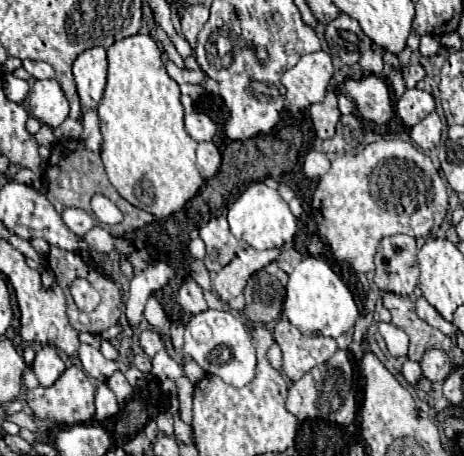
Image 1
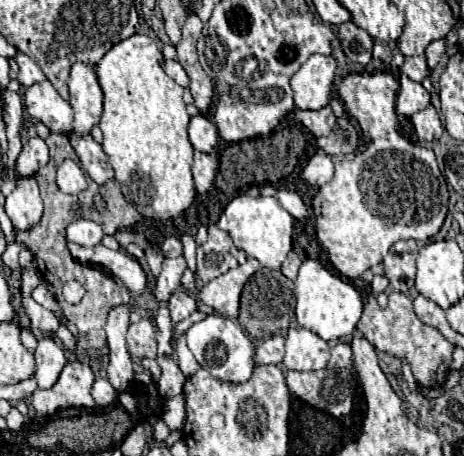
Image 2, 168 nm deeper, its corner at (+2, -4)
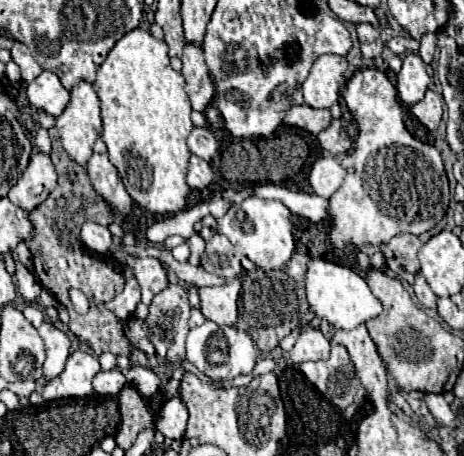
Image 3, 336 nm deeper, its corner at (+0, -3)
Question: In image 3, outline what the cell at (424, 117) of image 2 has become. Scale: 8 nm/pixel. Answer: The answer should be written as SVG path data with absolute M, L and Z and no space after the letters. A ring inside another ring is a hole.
M428 90L424 100L420 100L418 104L414 104L410 110L412 114L428 128L428 130L436 130L440 120L442 120L442 96Z

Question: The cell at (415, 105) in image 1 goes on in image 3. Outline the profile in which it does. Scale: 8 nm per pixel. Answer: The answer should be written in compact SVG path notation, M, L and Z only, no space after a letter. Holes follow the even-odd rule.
M406 54L402 58L402 70L398 72L398 80L396 80L400 100L406 106L416 104L426 94L428 84L430 84L430 76L426 72L424 62L414 54Z

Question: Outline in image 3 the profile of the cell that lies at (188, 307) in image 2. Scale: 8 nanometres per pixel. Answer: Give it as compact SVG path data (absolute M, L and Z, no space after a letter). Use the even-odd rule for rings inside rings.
M170 284L160 294L154 296L150 304L150 314L146 316L146 326L156 354L166 362L184 360L184 338L188 334L190 302L184 286Z

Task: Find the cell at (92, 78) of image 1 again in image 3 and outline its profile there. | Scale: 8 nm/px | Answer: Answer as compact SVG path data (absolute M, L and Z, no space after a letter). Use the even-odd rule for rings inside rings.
M80 80L70 90L70 94L70 104L56 118L56 128L60 132L60 142L70 158L86 166L86 160L92 154L92 146L102 132L100 100L96 86L86 80Z

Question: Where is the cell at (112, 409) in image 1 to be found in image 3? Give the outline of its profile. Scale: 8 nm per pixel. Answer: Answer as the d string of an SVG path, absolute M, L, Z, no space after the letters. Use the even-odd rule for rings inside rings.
M118 368L110 372L102 370L94 376L94 390L98 396L116 396L124 388L124 384L126 384L126 378Z

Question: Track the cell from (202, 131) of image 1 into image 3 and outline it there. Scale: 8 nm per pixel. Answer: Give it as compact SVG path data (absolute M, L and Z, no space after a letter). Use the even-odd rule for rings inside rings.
M194 126L188 136L188 148L192 154L196 154L204 160L210 160L218 152L218 140L210 128Z

